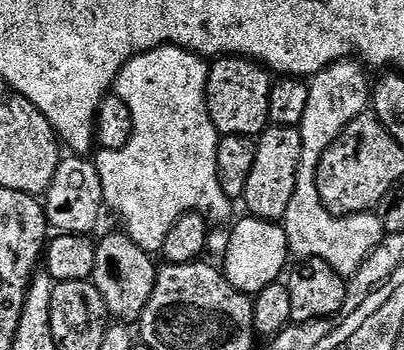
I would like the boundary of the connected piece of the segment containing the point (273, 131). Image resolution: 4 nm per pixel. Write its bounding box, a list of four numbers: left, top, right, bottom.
[241,125,302,223]

